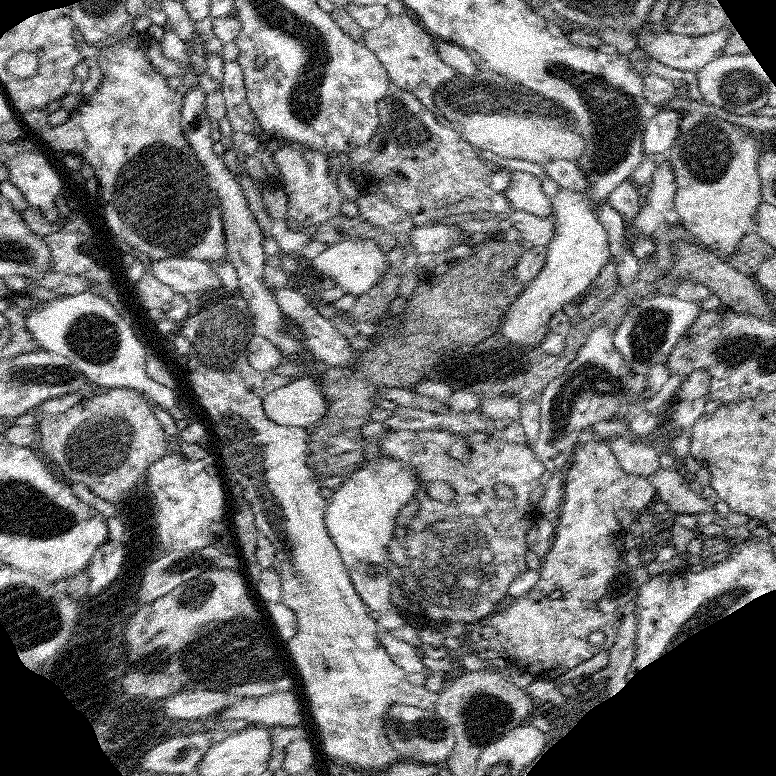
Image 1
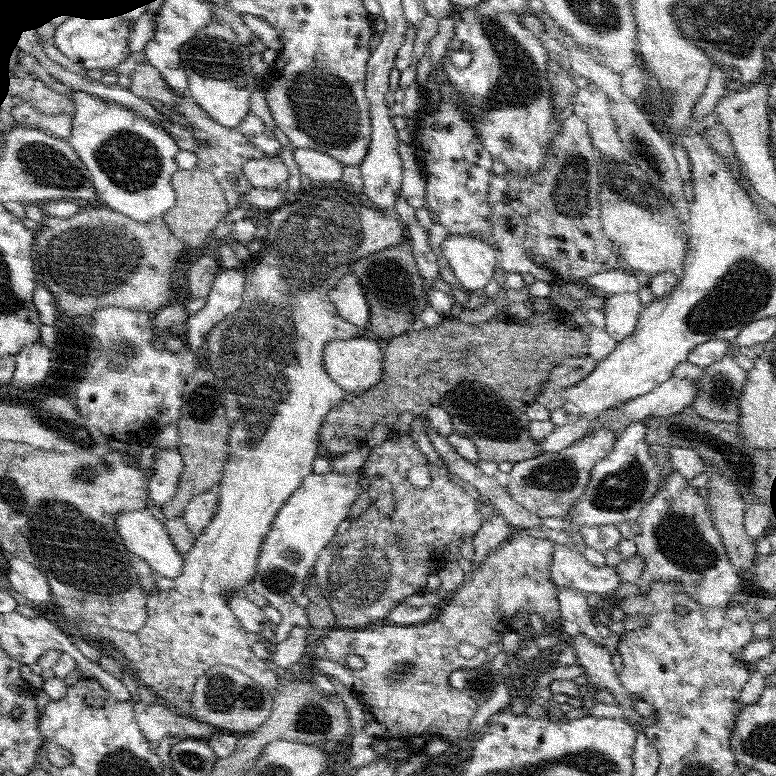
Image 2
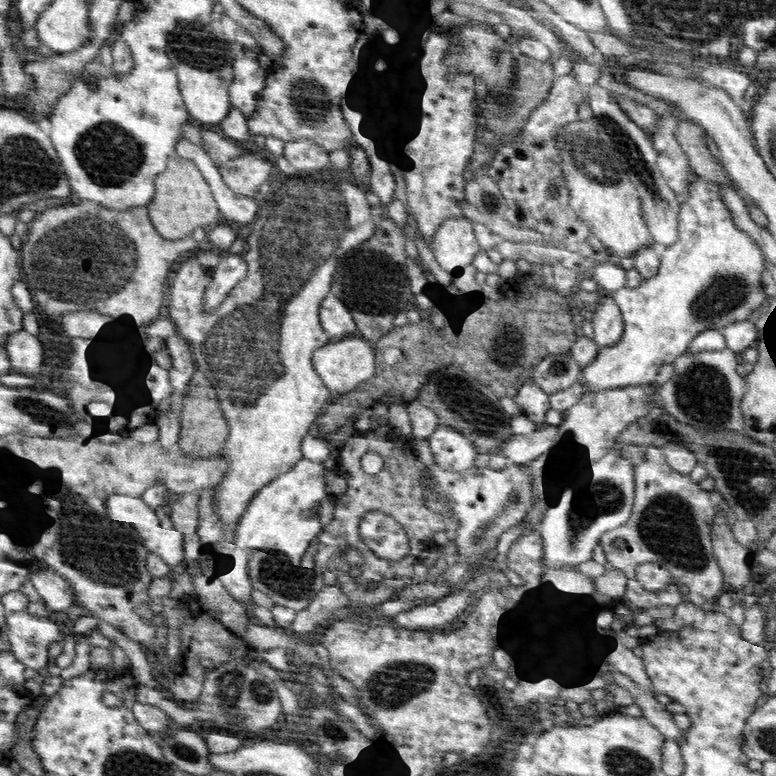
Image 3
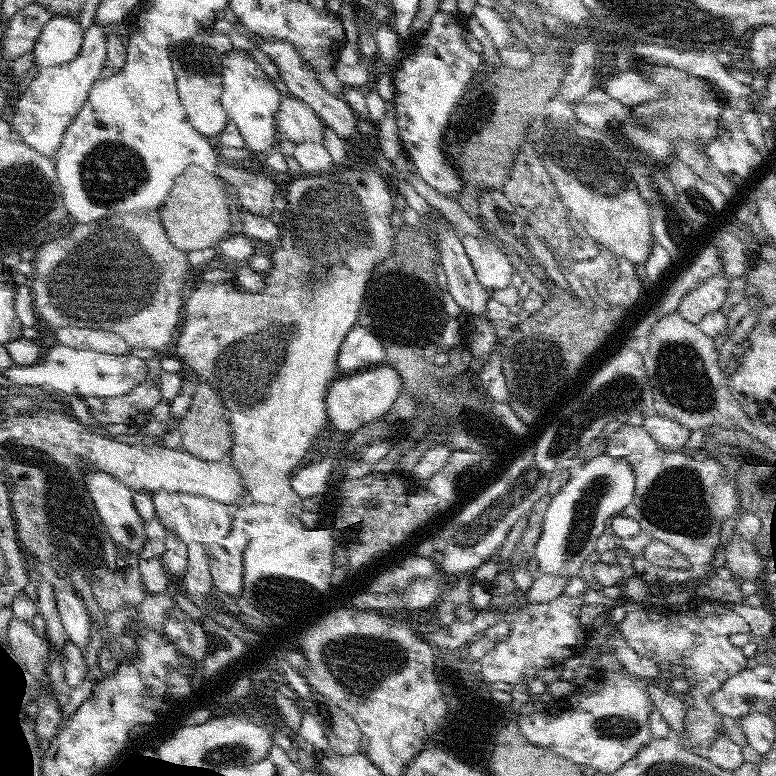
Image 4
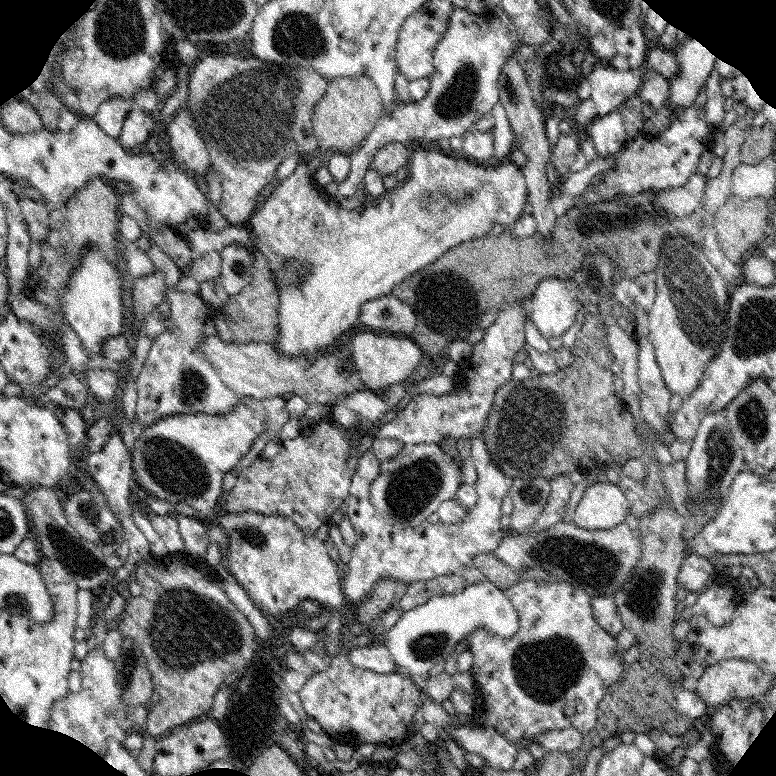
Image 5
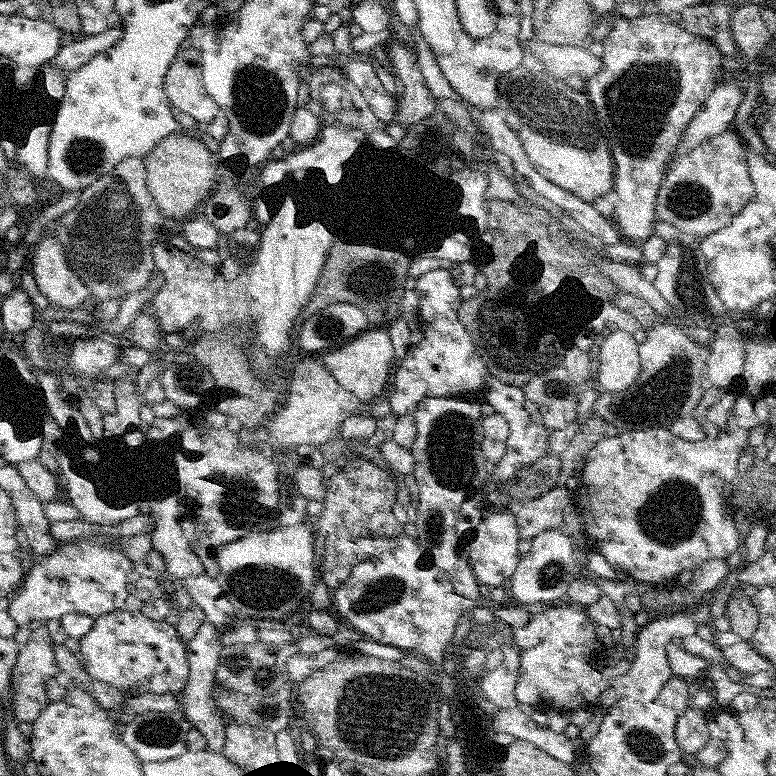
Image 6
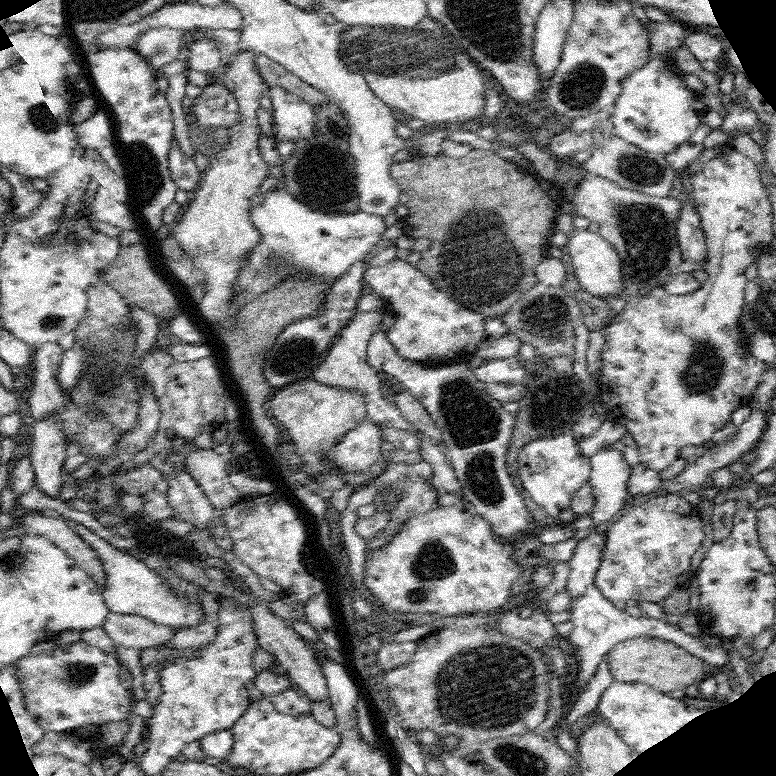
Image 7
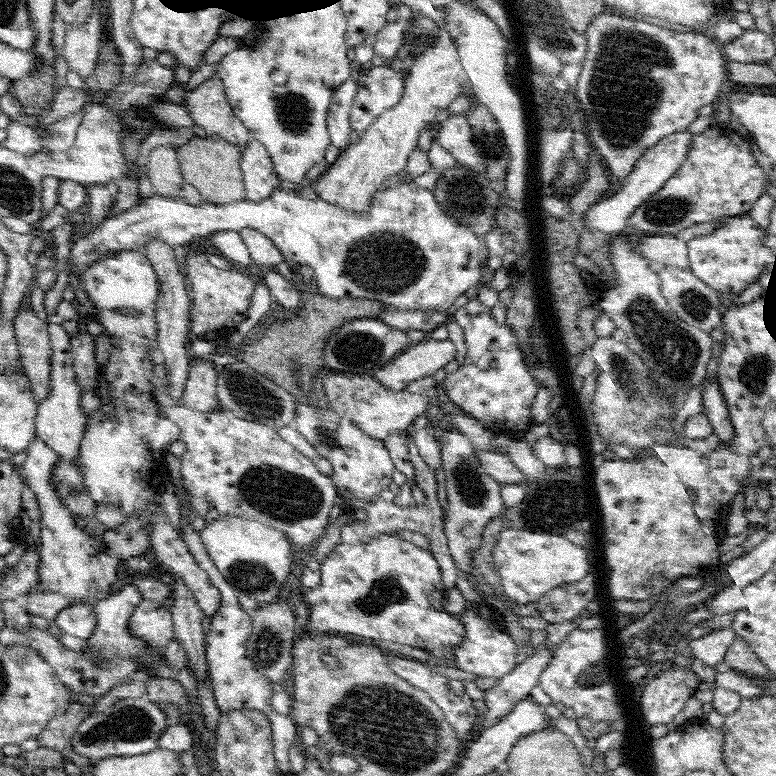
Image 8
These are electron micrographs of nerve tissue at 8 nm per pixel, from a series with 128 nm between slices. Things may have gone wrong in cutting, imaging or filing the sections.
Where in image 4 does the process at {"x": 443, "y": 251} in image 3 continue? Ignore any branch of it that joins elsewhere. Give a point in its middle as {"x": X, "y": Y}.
{"x": 490, "y": 265}

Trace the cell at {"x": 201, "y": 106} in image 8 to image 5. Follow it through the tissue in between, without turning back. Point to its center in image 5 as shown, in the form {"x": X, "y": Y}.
{"x": 422, "y": 34}

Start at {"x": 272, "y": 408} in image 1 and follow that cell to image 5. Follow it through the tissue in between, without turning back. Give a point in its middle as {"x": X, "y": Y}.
{"x": 380, "y": 361}

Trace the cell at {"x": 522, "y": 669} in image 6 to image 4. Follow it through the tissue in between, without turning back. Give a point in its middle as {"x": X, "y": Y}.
{"x": 545, "y": 635}

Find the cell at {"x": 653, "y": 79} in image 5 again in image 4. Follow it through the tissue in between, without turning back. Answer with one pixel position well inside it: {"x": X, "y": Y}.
{"x": 405, "y": 3}

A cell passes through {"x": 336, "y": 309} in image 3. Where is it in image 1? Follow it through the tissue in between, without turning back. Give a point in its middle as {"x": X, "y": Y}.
{"x": 264, "y": 356}

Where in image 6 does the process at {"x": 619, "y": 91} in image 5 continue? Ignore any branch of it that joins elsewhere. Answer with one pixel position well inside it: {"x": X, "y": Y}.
{"x": 369, "y": 14}

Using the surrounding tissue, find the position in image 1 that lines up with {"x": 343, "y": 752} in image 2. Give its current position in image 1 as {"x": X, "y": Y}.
{"x": 538, "y": 726}

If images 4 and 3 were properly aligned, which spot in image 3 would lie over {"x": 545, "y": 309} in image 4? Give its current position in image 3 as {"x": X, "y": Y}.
{"x": 516, "y": 276}

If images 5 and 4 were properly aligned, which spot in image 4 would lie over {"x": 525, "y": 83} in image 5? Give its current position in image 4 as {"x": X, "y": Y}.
{"x": 298, "y": 68}

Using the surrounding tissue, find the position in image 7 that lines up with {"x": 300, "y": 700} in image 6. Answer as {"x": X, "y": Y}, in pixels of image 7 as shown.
{"x": 402, "y": 701}

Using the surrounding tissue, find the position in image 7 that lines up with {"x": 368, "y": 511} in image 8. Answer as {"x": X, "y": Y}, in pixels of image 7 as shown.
{"x": 378, "y": 503}

